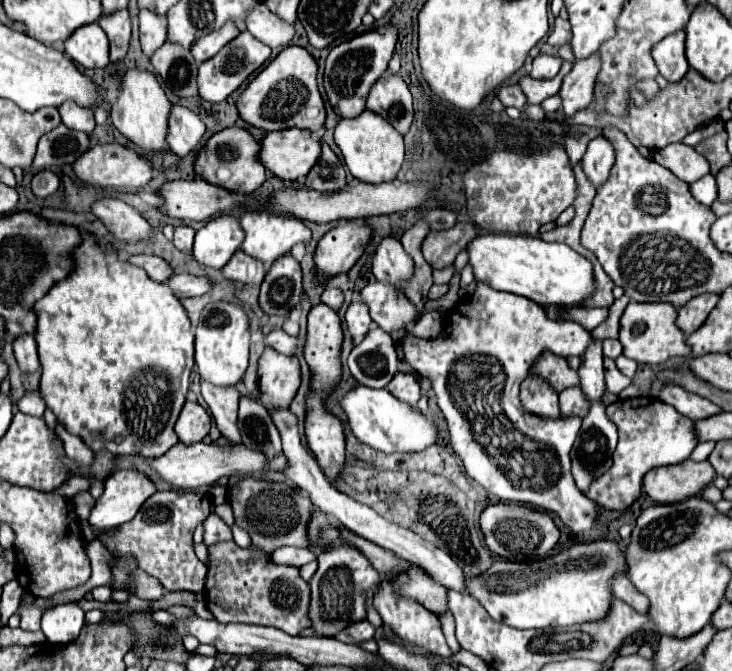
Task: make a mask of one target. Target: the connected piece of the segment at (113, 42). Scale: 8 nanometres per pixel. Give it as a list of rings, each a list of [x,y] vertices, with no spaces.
[[[128,9],[114,11],[110,15],[102,15],[98,19],[98,25],[104,29],[110,41],[110,61],[120,61],[128,51],[130,41],[130,15]]]

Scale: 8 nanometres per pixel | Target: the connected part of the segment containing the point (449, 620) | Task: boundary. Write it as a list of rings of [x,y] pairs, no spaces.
[[[446,611],[446,613],[438,615],[438,617],[440,617],[440,623],[442,623],[444,637],[446,637],[446,639],[454,637],[454,617],[452,617],[452,613],[450,613],[450,611]]]

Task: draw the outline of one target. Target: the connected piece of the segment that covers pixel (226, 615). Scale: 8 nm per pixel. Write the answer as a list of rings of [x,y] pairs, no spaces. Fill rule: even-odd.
[[[222,541],[208,547],[208,575],[206,575],[206,601],[214,619],[220,623],[254,623],[276,627],[288,635],[300,635],[310,627],[308,605],[310,605],[310,585],[300,577],[300,569],[292,565],[276,565],[270,561],[270,555],[254,545],[242,549],[234,541]]]

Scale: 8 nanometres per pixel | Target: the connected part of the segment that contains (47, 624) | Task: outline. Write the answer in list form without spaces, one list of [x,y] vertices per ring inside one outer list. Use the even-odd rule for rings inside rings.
[[[76,601],[56,605],[42,615],[42,631],[54,645],[74,641],[80,635],[82,627],[84,627],[84,611]]]

